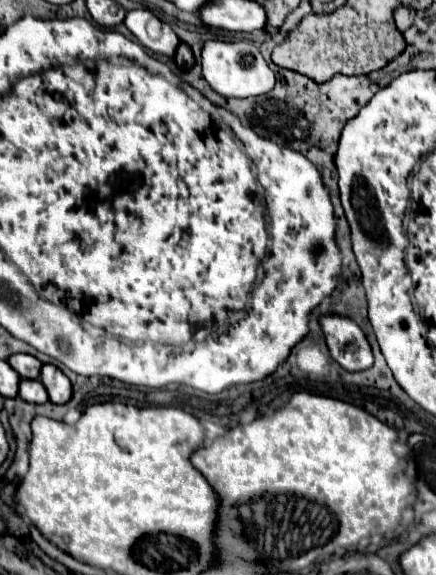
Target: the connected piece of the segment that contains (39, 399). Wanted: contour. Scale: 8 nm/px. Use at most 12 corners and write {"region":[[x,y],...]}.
{"region":[[20,380],[18,396],[26,402],[44,404],[48,392],[40,380]]}

